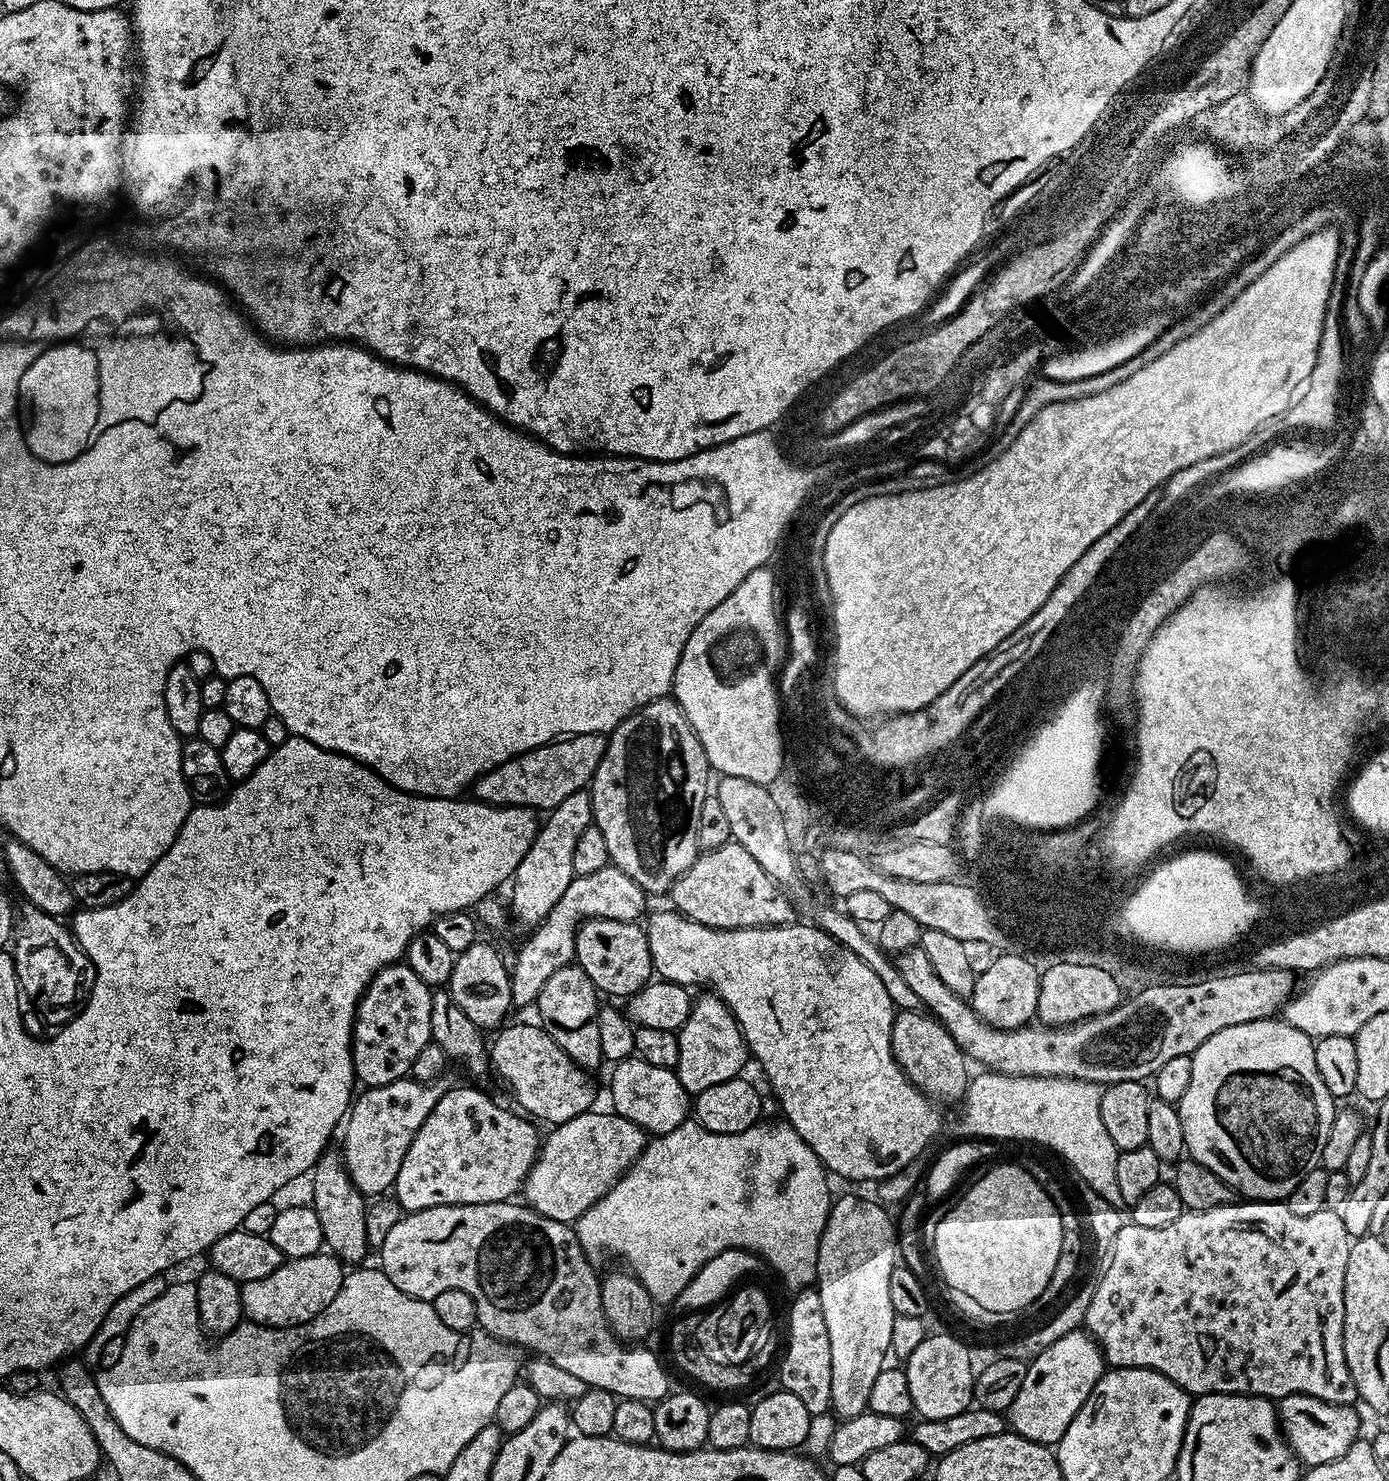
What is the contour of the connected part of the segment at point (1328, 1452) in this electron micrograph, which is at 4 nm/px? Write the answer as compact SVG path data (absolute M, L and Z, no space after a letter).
M1290 1394L1278 1401L1280 1431L1301 1465L1334 1462L1334 1458L1342 1458L1342 1454L1346 1454L1361 1435L1360 1416L1356 1410L1350 1404L1331 1404L1306 1394Z

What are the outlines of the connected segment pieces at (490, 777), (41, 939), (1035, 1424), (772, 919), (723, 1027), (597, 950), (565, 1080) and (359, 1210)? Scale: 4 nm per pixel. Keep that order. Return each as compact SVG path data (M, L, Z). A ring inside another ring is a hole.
M603 732L578 734L543 744L541 748L502 762L502 766L479 777L474 785L475 799L495 808L551 810L562 798L585 791L591 785L592 775L598 770L598 762L602 762L607 745L608 736Z
M34 907L27 909L25 916L21 915L18 920L18 927L14 932L14 959L16 961L16 978L18 987L27 999L42 998L40 994L66 994L62 1000L62 1006L42 1006L48 1012L48 1020L64 1020L68 1017L74 1000L68 1000L68 994L72 990L72 998L80 986L86 986L91 973L88 964L90 958L80 949L76 942L76 937L72 935L67 927L64 928L59 919L55 916L47 916L45 912L40 912Z
M1072 1331L1058 1338L1049 1349L1043 1350L1028 1364L1022 1387L1008 1407L1007 1427L1030 1442L1055 1446L1062 1434L1066 1434L1066 1426L1074 1422L1074 1414L1082 1410L1086 1398L1103 1378L1105 1371L1104 1354L1087 1331Z
M735 842L723 844L709 852L700 852L696 857L696 861L694 861L693 864L691 864L689 868L686 869L685 872L674 882L674 886L670 893L670 899L672 899L671 907L679 912L680 915L686 917L687 920L698 922L707 928L777 928L780 924L791 924L794 920L794 916L792 916L792 908L794 908L794 904L793 901L785 895L784 889L781 888L779 884L776 884L775 881L772 880L770 874L766 873L762 866L754 860L753 855L747 852L746 846L742 846Z
M704 994L693 1003L690 1018L680 1027L678 1033L678 1066L675 1073L682 1086L695 1094L718 1086L718 1082L735 1080L741 1075L744 1063L749 1063L750 1053L744 1035L740 1033L738 1022L715 994Z
M586 920L576 932L575 963L594 982L597 993L627 998L653 979L647 931L639 923Z
M539 1023L511 1024L501 1027L490 1040L490 1068L512 1088L523 1111L537 1121L545 1120L548 1126L570 1122L570 1118L589 1111L596 1100L596 1088L588 1077L591 1075L579 1068Z
M326 1150L313 1166L312 1200L310 1207L318 1214L318 1223L322 1225L322 1234L327 1251L337 1260L348 1266L361 1263L364 1255L370 1252L366 1242L366 1198L354 1186L344 1165L343 1155L339 1151Z

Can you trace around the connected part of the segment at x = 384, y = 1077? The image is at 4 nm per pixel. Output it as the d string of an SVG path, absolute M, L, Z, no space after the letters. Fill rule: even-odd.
M404 962L389 964L372 977L356 1005L356 1022L352 1025L352 1070L361 1085L386 1086L411 1073L414 1058L432 1040L432 993L433 989Z

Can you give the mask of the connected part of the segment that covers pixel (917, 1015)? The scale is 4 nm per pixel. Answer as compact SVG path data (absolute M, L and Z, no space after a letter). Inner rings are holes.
M897 1011L892 1018L892 1056L908 1081L919 1088L929 1100L963 1101L970 1079L970 1064L964 1051L954 1042L954 1038L950 1038L939 1020L923 1011Z

